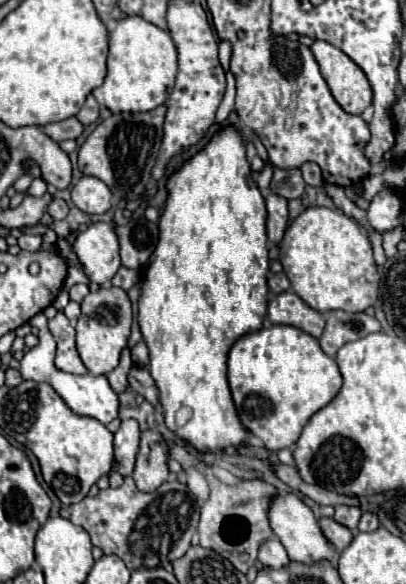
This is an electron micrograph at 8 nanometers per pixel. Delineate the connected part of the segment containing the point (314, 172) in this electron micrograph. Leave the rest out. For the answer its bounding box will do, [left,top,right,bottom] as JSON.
[300,161,324,187]

